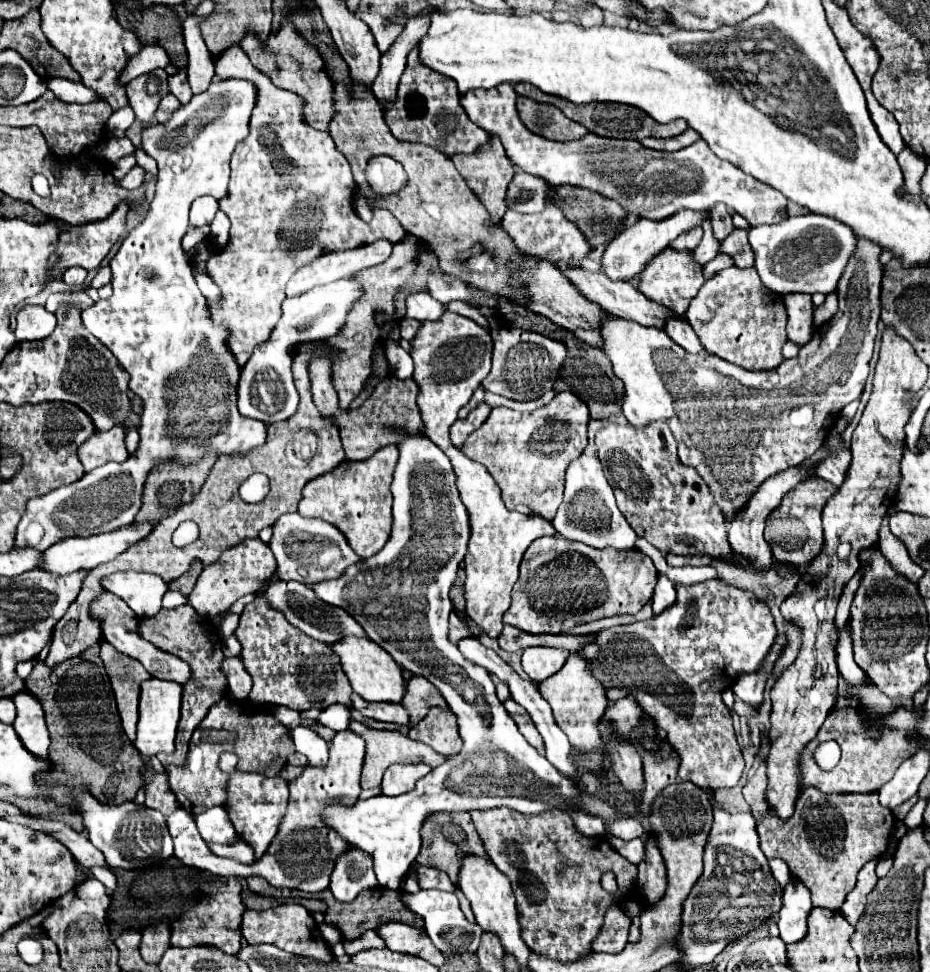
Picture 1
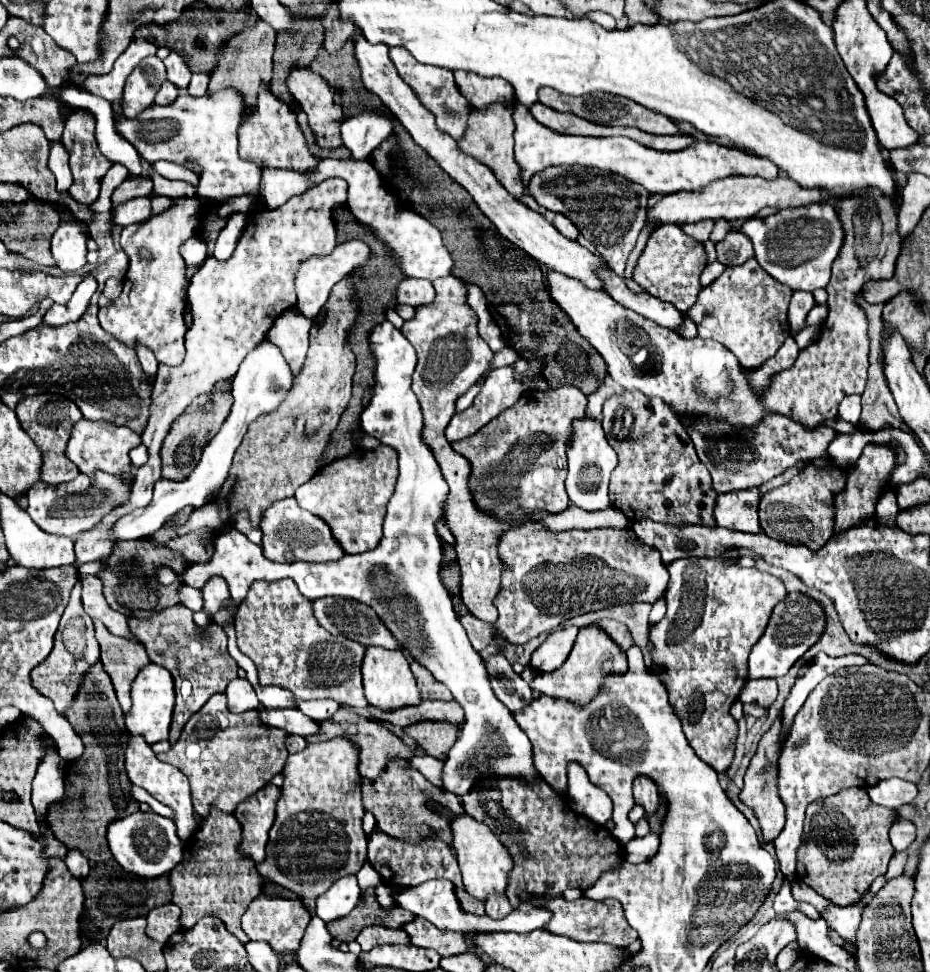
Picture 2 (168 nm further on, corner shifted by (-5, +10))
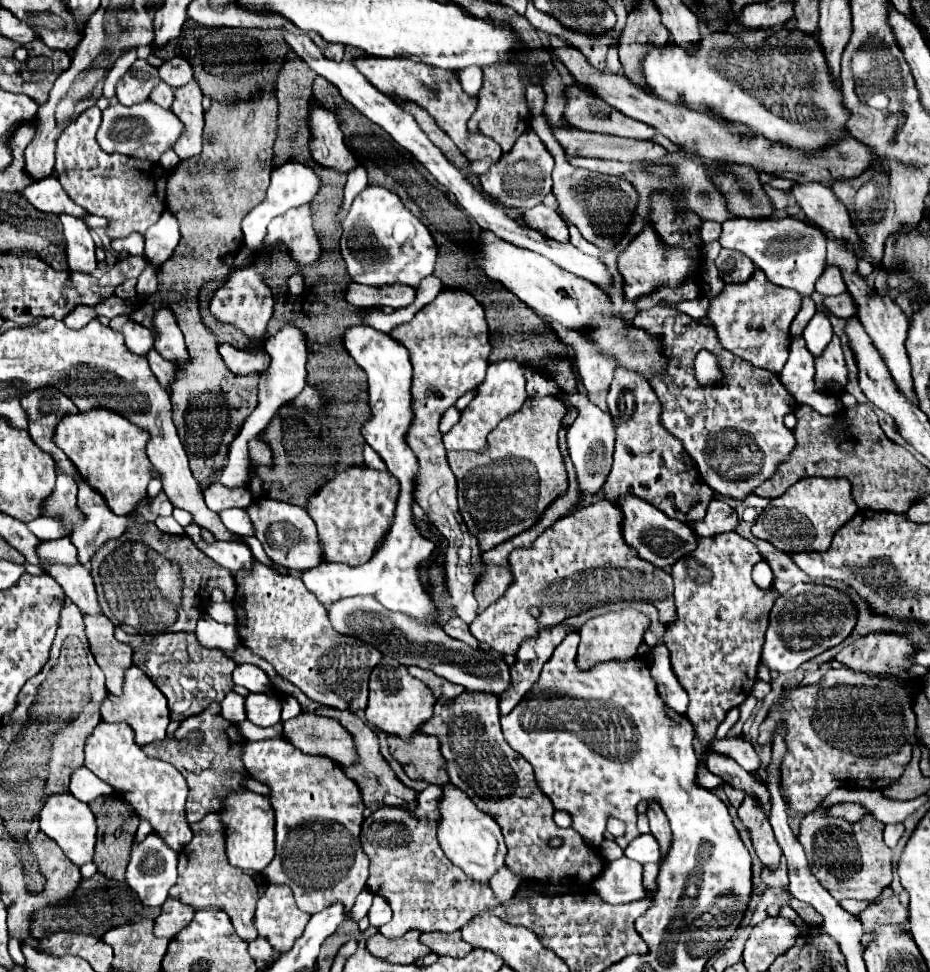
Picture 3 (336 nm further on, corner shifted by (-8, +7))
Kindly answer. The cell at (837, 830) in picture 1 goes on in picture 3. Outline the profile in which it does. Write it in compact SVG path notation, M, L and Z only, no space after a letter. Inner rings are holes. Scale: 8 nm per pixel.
M815 810L803 818L799 842L807 854L811 872L835 900L873 900L891 884L891 850L883 842L883 822L873 816L847 824L841 818L829 818L827 810Z

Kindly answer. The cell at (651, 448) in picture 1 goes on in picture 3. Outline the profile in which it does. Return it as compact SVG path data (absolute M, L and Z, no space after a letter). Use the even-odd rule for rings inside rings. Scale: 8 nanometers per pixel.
M617 366L607 404L613 422L617 424L617 440L615 462L603 484L603 496L609 502L615 502L623 494L635 494L675 520L701 520L713 498L713 490L703 484L693 464L683 464L679 460L679 456L687 456L687 452L681 442L661 426L661 404L649 382L643 380L643 376L635 376L635 372L625 372L625 368Z

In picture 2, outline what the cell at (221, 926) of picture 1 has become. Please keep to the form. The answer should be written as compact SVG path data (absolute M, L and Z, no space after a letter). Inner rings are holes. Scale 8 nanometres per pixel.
M212 809L206 823L198 827L192 839L186 843L182 863L170 871L172 903L182 909L182 929L192 929L202 917L218 917L234 937L238 937L242 943L250 941L240 927L240 917L262 893L262 881L254 861L240 853L240 841L242 829L236 817L232 813Z

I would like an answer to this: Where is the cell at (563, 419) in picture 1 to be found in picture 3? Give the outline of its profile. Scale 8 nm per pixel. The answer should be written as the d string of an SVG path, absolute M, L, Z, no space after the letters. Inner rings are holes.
M529 398L525 400L523 408L511 416L507 416L491 434L487 440L487 450L481 454L475 452L449 452L447 462L455 468L457 484L459 484L459 512L473 536L479 540L481 552L495 548L495 544L501 544L507 538L513 538L533 526L539 516L545 512L545 508L561 494L565 494L567 488L567 474L565 464L557 446L557 432L561 428L561 420L565 418L567 408L557 398Z

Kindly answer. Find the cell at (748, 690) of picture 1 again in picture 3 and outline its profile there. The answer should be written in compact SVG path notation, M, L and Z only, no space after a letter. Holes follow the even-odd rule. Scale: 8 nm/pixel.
M795 584L775 600L761 660L769 670L793 672L803 662L841 644L857 624L857 608L851 598L825 584Z

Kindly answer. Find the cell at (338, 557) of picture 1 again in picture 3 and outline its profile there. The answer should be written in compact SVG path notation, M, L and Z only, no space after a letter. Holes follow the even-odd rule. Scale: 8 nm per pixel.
M257 498L251 502L251 506L245 508L255 530L255 538L263 544L267 556L281 566L287 566L289 570L303 572L305 568L313 568L315 564L323 562L323 552L319 546L315 522L307 514L307 510L297 508L293 504L285 504L271 498Z

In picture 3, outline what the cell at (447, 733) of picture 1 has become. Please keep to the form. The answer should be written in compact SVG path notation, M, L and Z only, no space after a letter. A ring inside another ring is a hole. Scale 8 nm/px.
M417 732L411 740L401 740L397 736L389 736L389 750L397 762L401 762L405 774L411 780L425 780L429 784L447 784L445 760L439 750L439 740L435 736L427 736Z

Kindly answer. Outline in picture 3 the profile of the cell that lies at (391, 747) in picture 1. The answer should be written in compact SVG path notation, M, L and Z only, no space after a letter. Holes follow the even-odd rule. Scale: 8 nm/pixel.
M303 712L283 722L283 738L295 744L303 754L327 756L339 766L357 760L353 736L333 718Z

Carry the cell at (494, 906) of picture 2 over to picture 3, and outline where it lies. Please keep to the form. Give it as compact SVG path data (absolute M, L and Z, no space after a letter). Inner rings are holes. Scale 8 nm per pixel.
M507 866L499 868L499 872L495 872L495 876L491 876L491 880L489 880L489 884L491 884L491 888L493 888L493 892L495 892L495 896L497 896L499 902L511 900L513 894L515 894L515 890L523 882L525 882L523 876L521 874L513 874Z

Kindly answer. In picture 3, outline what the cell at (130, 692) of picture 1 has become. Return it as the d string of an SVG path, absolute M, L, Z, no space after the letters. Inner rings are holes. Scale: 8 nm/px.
M103 614L85 616L85 634L89 648L95 656L95 662L105 672L107 692L121 694L123 688L123 672L131 668L133 650L127 644L121 644L113 636L113 624Z

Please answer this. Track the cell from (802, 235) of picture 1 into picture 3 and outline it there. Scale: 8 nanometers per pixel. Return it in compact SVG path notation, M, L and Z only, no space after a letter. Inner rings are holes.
M791 216L787 218L769 218L769 220L743 220L743 218L729 218L723 222L723 232L719 236L719 244L721 248L727 248L727 250L739 250L743 252L747 258L753 260L753 264L765 272L765 276L777 284L777 286L783 286L783 288L791 288L791 290L797 290L799 294L803 296L811 296L813 290L815 290L815 282L817 278L821 276L823 268L825 268L825 236L823 232L813 226L811 222L801 222L801 220L795 220Z

